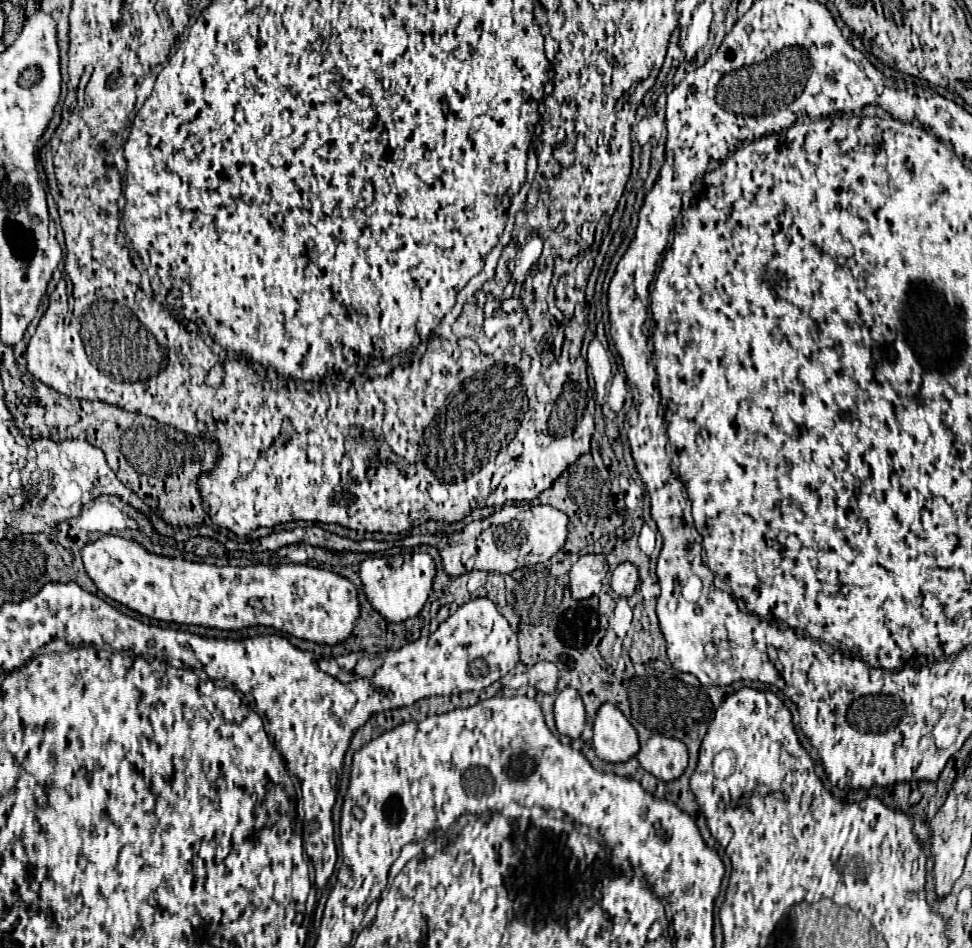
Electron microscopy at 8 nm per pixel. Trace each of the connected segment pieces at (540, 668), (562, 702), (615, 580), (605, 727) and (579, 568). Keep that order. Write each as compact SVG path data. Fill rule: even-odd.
M540 661L536 663L530 671L530 685L536 687L542 693L554 693L556 691L556 681L558 681L558 669L550 661Z
M564 687L562 691L558 691L554 703L554 719L562 735L568 735L570 739L578 739L582 735L586 713L578 691L574 691L572 687Z
M620 563L610 577L610 587L620 595L620 597L630 597L636 589L638 583L638 569L632 563Z
M602 703L594 719L594 751L600 759L618 763L638 753L638 735L630 721L612 703Z
M582 555L570 569L570 591L574 599L588 599L598 595L606 575L608 563L604 555Z

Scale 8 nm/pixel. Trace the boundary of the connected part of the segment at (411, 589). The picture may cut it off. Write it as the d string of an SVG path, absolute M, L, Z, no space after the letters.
M414 551L406 555L400 567L392 567L388 557L368 557L360 565L360 579L364 583L368 601L384 619L394 623L414 617L424 607L426 599L432 593L434 577L436 577L434 557L422 551Z

